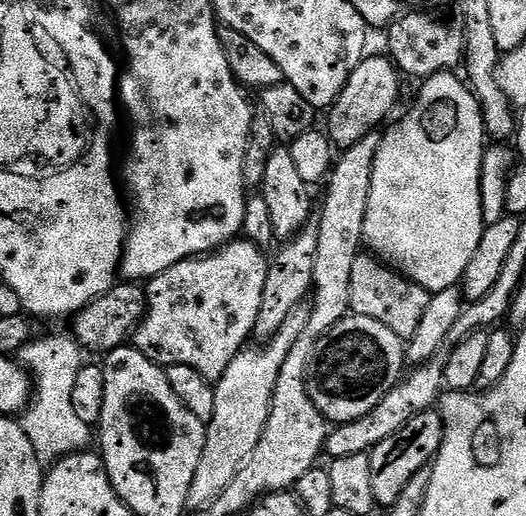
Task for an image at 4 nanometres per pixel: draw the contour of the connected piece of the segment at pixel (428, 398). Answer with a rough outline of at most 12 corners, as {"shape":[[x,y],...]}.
{"shape":[[432,360],[403,376],[364,419],[326,434],[331,458],[369,453],[444,392]]}

